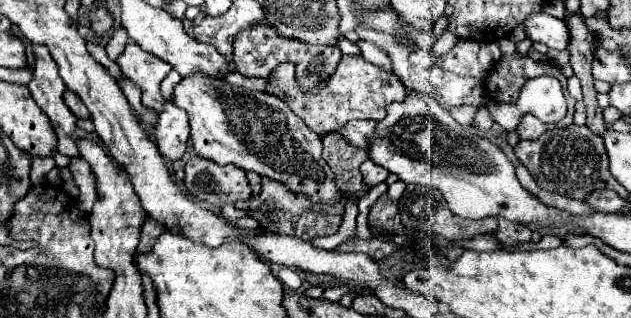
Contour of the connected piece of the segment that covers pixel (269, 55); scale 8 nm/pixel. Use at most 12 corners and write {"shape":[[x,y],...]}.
{"shape":[[268,24],[234,42],[240,74],[268,78],[294,62],[304,90],[334,72],[338,46],[280,38]]}

